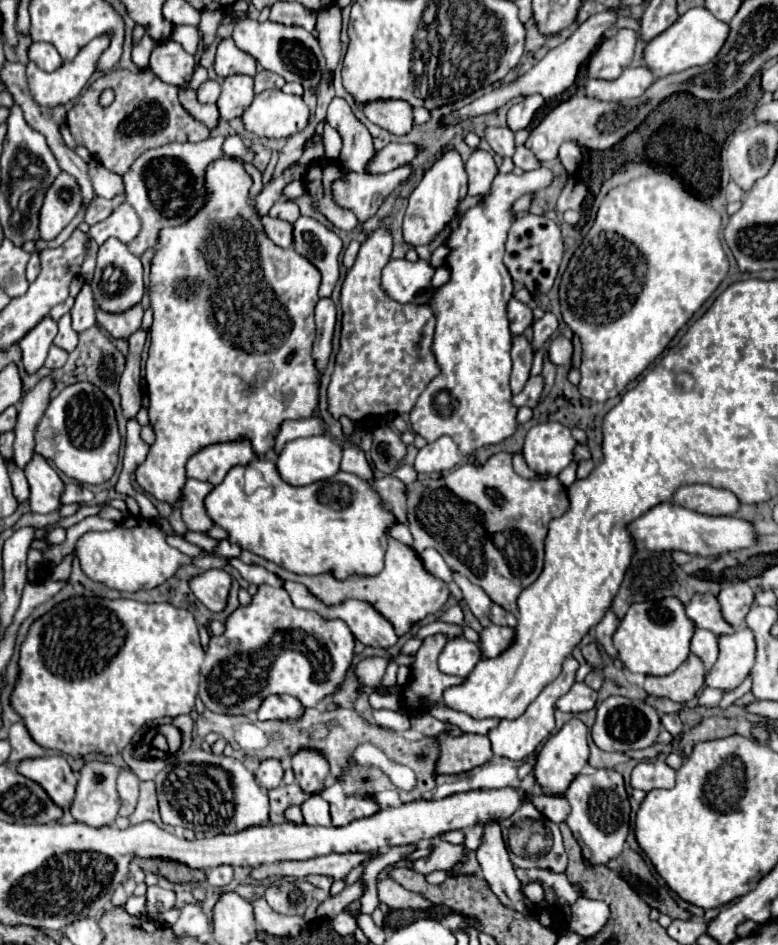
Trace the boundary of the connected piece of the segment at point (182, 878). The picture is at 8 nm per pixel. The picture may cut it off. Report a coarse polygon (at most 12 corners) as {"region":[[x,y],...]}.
{"region":[[136,858],[144,872],[172,882],[204,880],[202,870],[164,858]]}

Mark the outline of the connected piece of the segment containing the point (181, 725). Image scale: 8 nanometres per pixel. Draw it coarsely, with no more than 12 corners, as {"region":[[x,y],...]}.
{"region":[[176,716],[164,720],[182,732],[182,746],[178,754],[184,754],[192,746],[194,722],[190,716]]}

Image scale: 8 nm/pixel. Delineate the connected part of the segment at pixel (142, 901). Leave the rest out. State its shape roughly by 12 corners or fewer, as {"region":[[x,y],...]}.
{"region":[[132,896],[124,904],[128,914],[146,914],[146,898]]}

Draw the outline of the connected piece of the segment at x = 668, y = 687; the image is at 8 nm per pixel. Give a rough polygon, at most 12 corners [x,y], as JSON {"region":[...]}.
{"region":[[694,654],[672,674],[646,676],[644,690],[688,702],[704,686]]}

